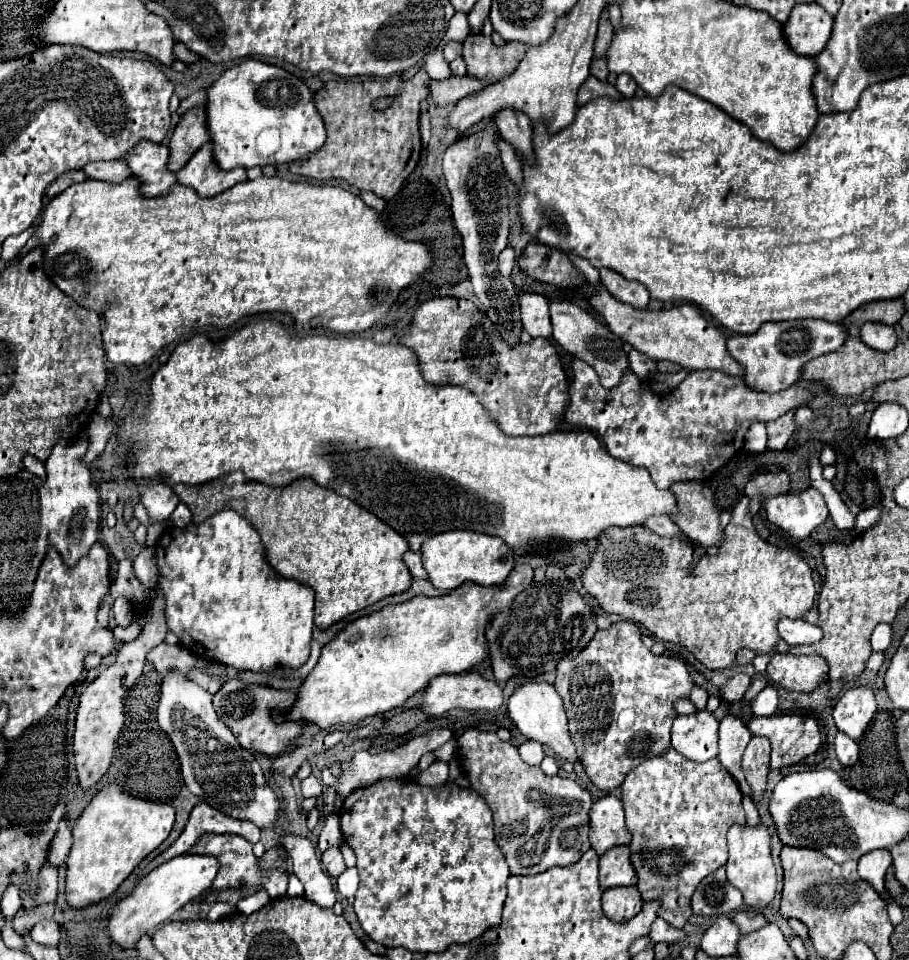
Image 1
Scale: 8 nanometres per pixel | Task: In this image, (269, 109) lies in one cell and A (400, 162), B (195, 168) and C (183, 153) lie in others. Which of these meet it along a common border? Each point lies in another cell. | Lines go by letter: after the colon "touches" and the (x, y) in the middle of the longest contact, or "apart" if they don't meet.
A: touches (324, 128)
B: touches (220, 166)
C: touches (206, 123)

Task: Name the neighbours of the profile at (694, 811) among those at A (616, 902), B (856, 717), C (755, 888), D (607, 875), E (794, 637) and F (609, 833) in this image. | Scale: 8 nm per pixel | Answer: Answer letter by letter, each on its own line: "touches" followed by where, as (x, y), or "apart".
A: touches (639, 893)
B: apart
C: touches (726, 840)
D: touches (632, 865)
E: apart
F: touches (625, 821)

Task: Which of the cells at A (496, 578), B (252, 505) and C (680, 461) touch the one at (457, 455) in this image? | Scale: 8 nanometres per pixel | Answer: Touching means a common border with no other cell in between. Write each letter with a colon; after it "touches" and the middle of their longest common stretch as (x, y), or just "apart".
A: touches (469, 530)
B: touches (339, 495)
C: touches (620, 459)

